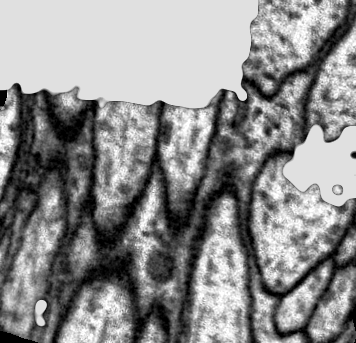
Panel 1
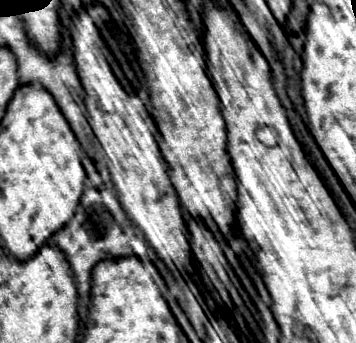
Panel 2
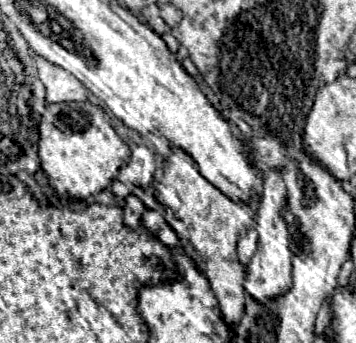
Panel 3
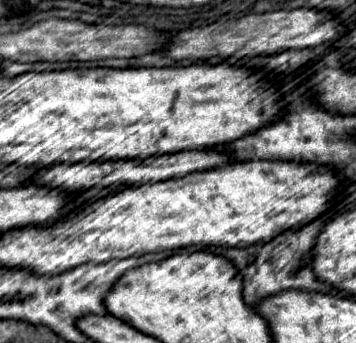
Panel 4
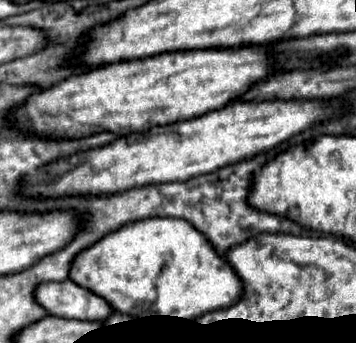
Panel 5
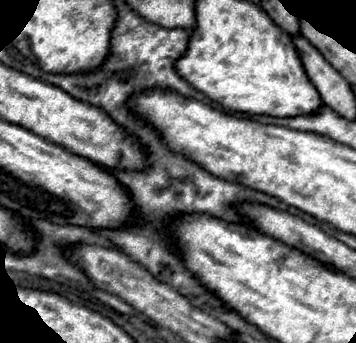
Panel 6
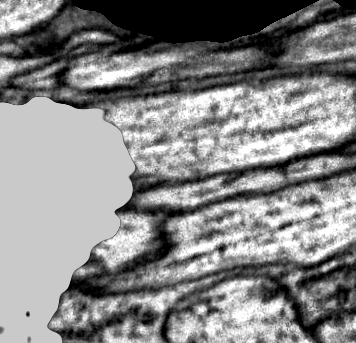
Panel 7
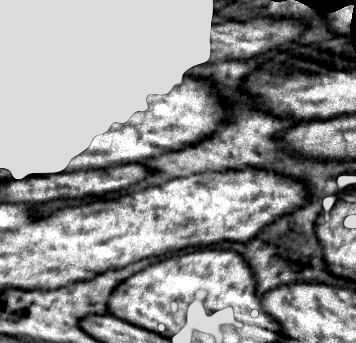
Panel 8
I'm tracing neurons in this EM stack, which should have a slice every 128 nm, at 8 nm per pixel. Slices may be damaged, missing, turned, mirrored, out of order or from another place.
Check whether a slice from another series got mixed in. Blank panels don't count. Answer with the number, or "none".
3

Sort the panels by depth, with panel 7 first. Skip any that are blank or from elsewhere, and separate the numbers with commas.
7, 4, 8, 6, 1, 5, 2

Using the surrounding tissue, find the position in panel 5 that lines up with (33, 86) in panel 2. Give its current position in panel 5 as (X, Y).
(59, 261)

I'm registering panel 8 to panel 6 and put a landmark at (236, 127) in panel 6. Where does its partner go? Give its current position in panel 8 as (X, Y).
(156, 241)

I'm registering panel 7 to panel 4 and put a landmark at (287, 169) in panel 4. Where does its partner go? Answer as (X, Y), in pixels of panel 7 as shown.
(318, 189)

